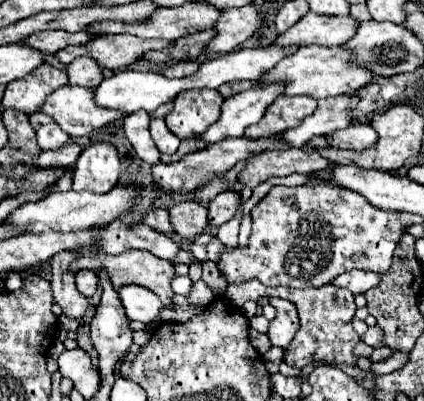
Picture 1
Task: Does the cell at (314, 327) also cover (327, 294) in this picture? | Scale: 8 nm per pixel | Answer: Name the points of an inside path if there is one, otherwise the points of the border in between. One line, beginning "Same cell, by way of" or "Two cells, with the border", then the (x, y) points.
Same cell, by way of (319, 304)

